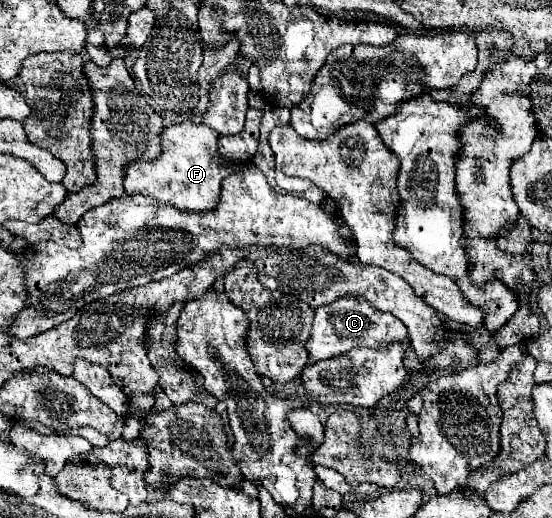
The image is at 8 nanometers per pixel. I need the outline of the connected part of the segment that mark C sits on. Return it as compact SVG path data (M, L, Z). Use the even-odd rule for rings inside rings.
M350 295L350 297L338 299L336 303L318 307L314 311L314 325L312 325L312 331L310 331L310 337L304 349L308 351L308 357L312 357L314 361L322 361L322 359L344 355L352 347L386 347L394 341L400 341L408 347L404 363L414 371L422 371L422 363L418 361L414 349L410 347L408 329L404 327L404 323L384 311L376 311L376 307L360 299L360 295Z

